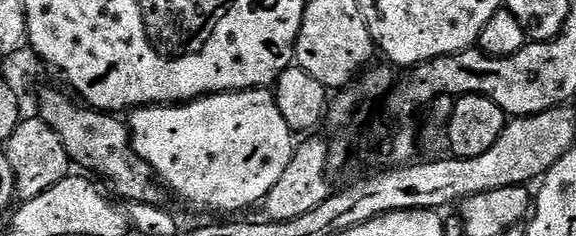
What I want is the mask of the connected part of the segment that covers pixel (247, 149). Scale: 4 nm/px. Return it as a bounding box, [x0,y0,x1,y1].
[129,88,296,216]

